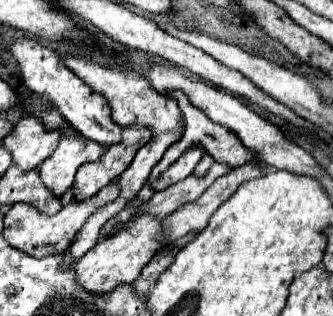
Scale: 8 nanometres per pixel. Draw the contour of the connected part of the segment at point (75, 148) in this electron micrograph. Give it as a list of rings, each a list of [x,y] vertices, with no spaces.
[[[66,133],[62,135],[54,155],[40,165],[40,177],[44,185],[58,197],[74,183],[74,175],[82,163],[96,161],[106,149],[82,135]]]

